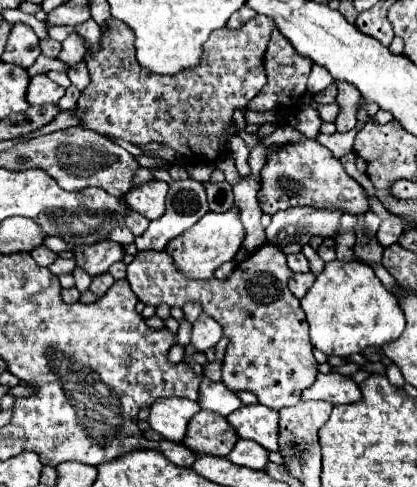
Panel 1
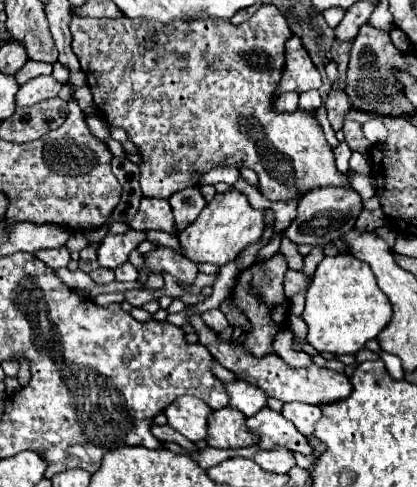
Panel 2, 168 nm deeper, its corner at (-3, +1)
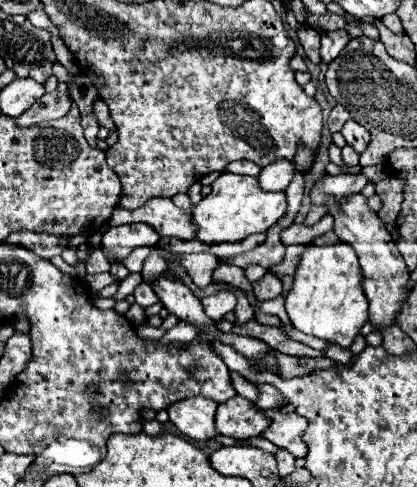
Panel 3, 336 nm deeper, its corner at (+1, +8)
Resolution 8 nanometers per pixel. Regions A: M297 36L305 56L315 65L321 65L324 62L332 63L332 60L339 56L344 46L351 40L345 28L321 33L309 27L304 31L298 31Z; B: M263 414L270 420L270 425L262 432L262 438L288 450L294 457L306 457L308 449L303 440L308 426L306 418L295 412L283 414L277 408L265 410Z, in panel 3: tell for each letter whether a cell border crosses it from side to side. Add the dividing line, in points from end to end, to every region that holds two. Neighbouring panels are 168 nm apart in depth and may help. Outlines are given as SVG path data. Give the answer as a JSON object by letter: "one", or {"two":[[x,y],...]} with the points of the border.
{"A":{"two":[[321,33],[319,54],[322,62]]},"B":"one"}

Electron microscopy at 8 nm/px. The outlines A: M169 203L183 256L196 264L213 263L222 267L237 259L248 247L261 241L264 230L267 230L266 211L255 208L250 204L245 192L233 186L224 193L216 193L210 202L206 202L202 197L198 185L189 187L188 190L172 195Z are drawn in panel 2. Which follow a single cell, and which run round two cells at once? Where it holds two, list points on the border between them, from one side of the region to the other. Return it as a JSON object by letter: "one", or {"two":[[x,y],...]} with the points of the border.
{"A":{"two":[[207,202],[196,218],[178,233]]}}

